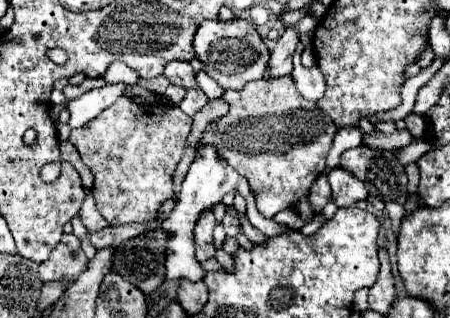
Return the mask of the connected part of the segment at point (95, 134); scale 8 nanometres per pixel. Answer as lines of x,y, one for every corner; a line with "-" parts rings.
131,97
117,99
89,125
71,129
69,143
95,175
93,197
107,223
149,223
157,217
161,205
175,195
171,175
189,133
191,117
177,105
139,105

